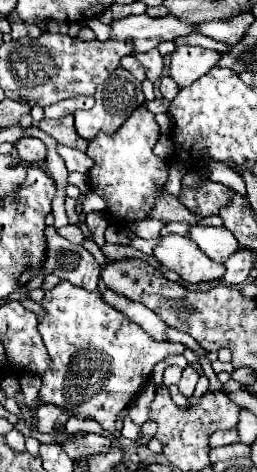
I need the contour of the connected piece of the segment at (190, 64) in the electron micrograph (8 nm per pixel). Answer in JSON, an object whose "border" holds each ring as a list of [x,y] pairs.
{"border":[[[179,46],[171,54],[171,70],[169,76],[175,80],[179,88],[193,84],[205,72],[209,72],[219,60],[219,52],[205,50],[199,46]]]}

